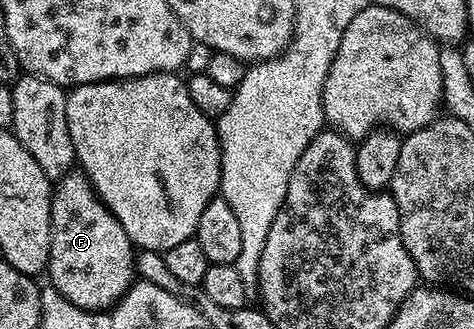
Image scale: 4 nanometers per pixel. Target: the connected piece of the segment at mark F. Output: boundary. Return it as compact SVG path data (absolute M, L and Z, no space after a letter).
M83 173L56 180L51 201L48 282L79 309L108 312L135 282L135 248Z

